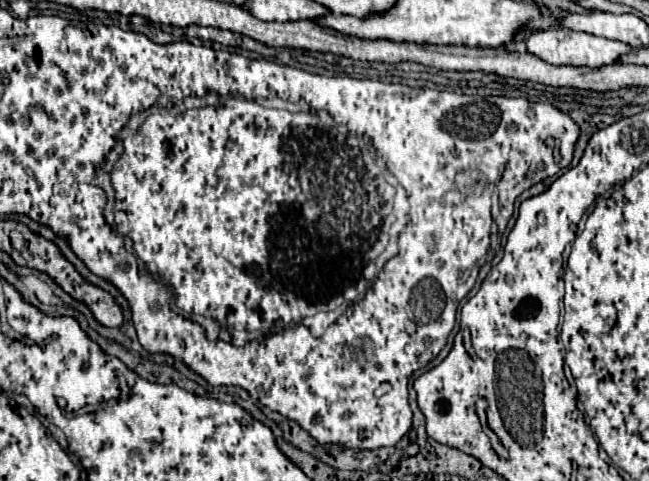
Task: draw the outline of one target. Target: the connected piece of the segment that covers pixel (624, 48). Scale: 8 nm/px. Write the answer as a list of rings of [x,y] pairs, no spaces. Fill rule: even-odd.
[[[545,29],[545,31],[533,31],[525,35],[525,43],[527,43],[527,51],[531,55],[537,55],[539,59],[551,63],[551,65],[587,65],[587,67],[597,67],[597,65],[607,65],[607,63],[615,63],[615,59],[621,53],[627,53],[631,47],[621,43],[621,41],[611,41],[611,39],[603,39],[603,37],[595,37],[589,33],[577,33],[577,31],[569,31],[569,29]]]

